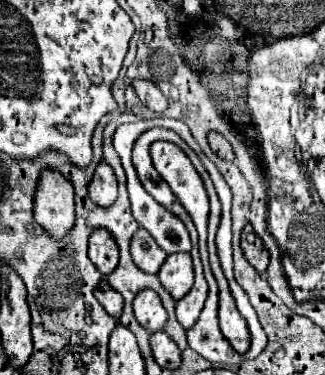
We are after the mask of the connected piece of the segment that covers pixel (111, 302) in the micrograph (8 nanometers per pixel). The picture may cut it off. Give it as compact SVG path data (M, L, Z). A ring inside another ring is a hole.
M103 278L97 288L95 288L95 298L101 302L101 306L109 312L109 316L113 316L115 320L119 320L121 316L121 310L123 310L123 296L119 292L115 292L107 278Z

